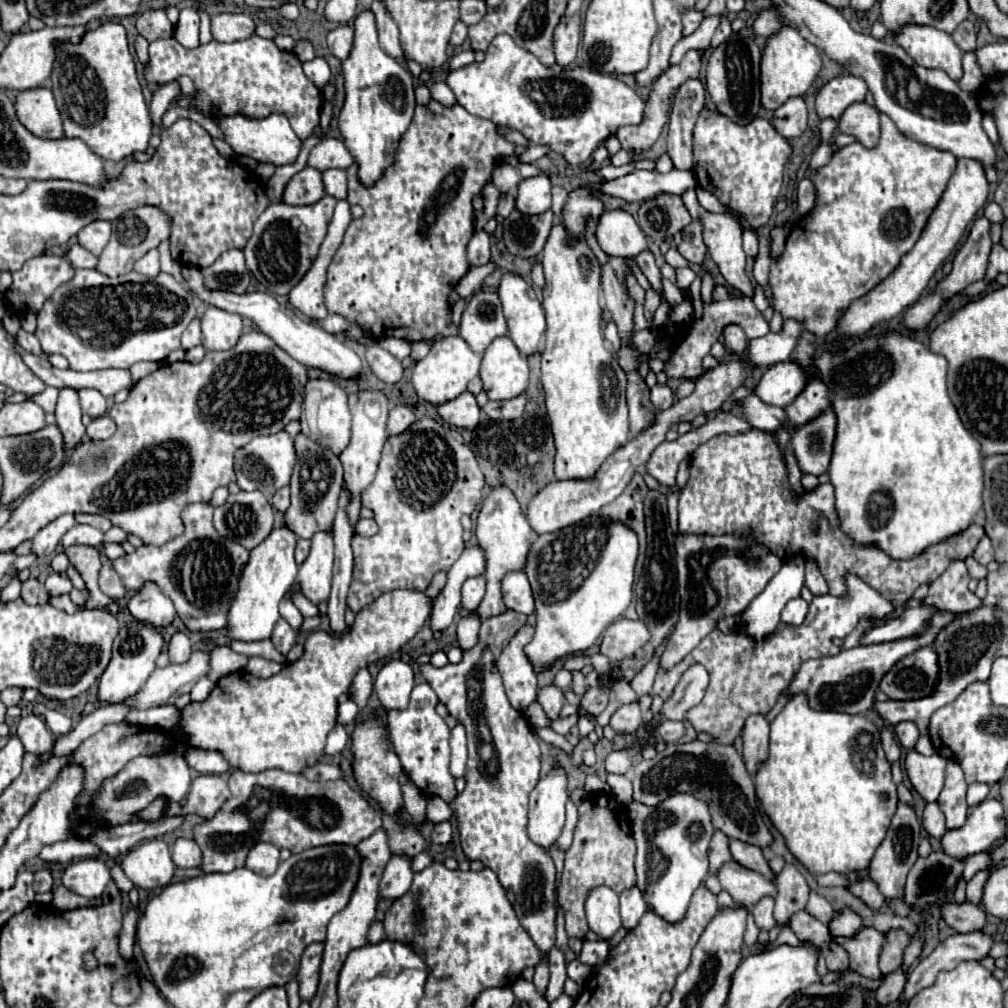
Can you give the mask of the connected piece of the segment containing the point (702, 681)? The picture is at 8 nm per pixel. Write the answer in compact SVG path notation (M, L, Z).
M693 665L689 667L679 685L675 687L673 695L665 701L663 705L663 715L665 719L675 719L675 721L683 721L683 715L687 709L695 707L697 703L701 703L705 689L707 689L707 669L703 665Z

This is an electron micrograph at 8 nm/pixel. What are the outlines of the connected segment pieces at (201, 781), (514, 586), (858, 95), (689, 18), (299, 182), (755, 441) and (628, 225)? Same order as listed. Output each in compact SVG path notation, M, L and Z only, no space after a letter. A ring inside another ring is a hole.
M199 775L191 785L185 805L169 802L164 816L186 816L189 813L195 813L203 819L211 819L221 809L221 805L227 801L227 797L229 797L229 787L227 787L225 777Z
M509 571L509 575L505 575L505 579L501 581L501 593L505 607L525 615L533 613L533 595L523 571Z
M843 75L843 77L835 77L831 79L827 85L821 87L821 91L817 93L817 113L821 119L825 117L833 117L839 119L841 113L857 101L865 101L867 95L867 85L861 77L855 75Z
M687 11L687 13L683 15L683 33L685 33L685 35L691 35L691 33L701 25L703 19L705 19L703 11Z
M305 167L287 183L283 201L289 205L313 205L323 195L325 189L323 189L321 171L317 171L315 167Z
M745 431L737 435L715 435L691 455L691 477L679 495L679 533L743 535L747 531L757 531L757 543L765 545L783 561L795 555L817 559L831 595L847 595L845 575L851 573L881 591L881 595L891 603L897 603L897 607L909 601L919 585L933 583L953 559L967 559L985 535L983 527L971 525L967 531L929 547L915 559L893 561L873 545L851 541L839 529L831 483L819 485L813 493L803 493L799 501L793 499L787 467L773 433ZM815 527L819 527L819 531Z
M621 209L605 211L605 215L597 219L597 241L607 255L617 257L635 257L649 249L645 233L633 215Z

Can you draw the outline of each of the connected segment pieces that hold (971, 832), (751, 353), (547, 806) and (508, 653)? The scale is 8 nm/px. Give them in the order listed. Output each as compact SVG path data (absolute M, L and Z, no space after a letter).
M985 799L971 809L967 823L961 829L947 831L941 839L943 851L955 859L989 851L995 843L1007 837L1007 821L1003 803L999 799Z
M787 319L779 333L767 333L765 337L753 339L749 343L747 359L751 367L771 367L781 361L789 361L793 347L797 345L799 337L803 335L803 325L799 321Z
M555 765L547 777L543 777L529 795L529 839L537 847L553 847L565 825L567 803L567 775Z
M531 625L521 627L497 659L497 669L501 671L507 697L511 701L511 705L521 713L537 697L537 693L535 693L537 673L523 651L525 645L533 639L533 635L535 635L535 629Z

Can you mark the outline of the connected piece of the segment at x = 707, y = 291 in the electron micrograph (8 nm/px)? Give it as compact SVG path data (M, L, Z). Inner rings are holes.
M705 271L703 275L703 285L701 285L701 299L703 303L709 303L711 301L711 295L713 295L713 277L709 271Z

